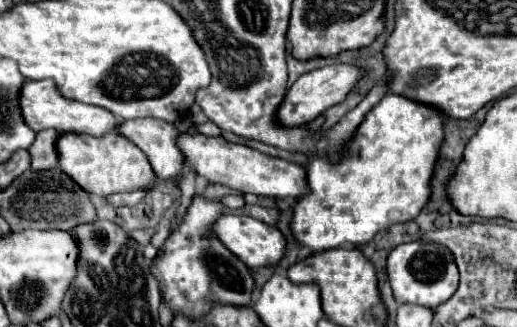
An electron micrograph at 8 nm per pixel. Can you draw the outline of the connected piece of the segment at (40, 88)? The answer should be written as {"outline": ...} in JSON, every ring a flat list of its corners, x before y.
{"outline":[[42,79,42,81,26,81,22,85,22,95,20,95,20,107,22,115,26,117,26,123,30,129,36,133,42,129,56,129,58,133,88,133,94,137,102,137,110,131,118,131,118,125,122,123,116,115,110,111,102,111,102,107,70,101,60,95,56,83,52,79]]}

